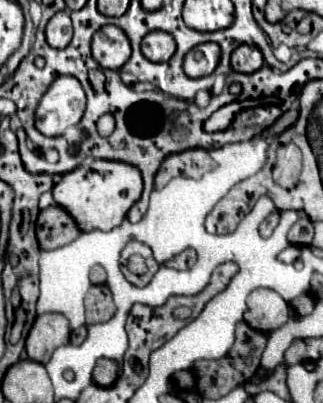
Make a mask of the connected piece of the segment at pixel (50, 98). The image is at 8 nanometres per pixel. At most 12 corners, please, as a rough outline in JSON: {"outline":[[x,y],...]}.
{"outline":[[58,76],[36,108],[36,128],[62,136],[78,124],[86,94]]}

